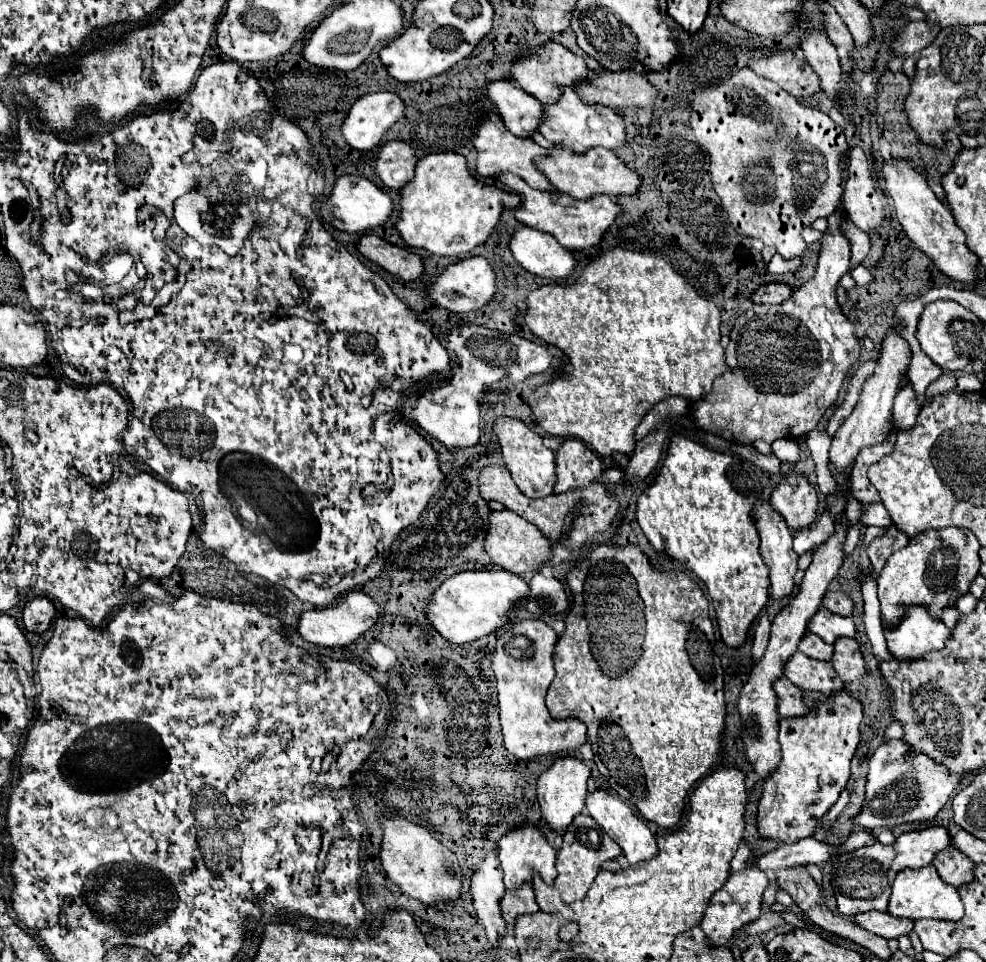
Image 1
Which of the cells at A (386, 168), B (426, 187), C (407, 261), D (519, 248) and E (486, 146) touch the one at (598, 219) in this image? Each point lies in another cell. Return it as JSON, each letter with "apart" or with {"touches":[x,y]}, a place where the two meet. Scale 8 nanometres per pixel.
{"A":"apart","B":{"touches":[514,193]},"C":"apart","D":{"touches":[549,234]},"E":{"touches":[524,181]}}

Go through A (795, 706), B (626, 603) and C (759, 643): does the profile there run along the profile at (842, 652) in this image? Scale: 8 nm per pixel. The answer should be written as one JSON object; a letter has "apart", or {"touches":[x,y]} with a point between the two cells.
{"A":"apart","B":"apart","C":"apart"}

